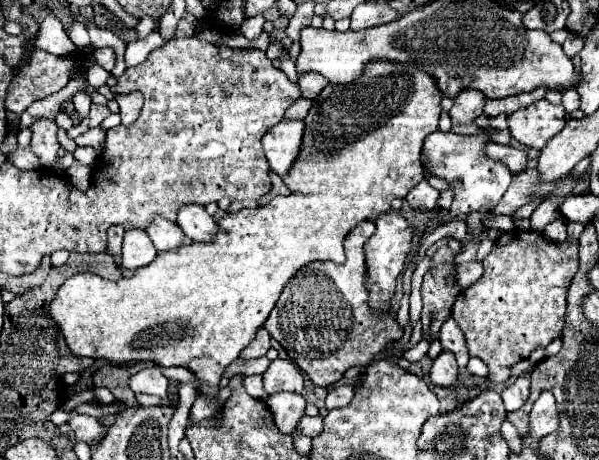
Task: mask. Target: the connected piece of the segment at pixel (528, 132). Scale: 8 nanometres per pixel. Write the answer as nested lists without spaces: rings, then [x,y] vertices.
[[[541,99],[521,111],[511,113],[507,121],[513,139],[527,147],[543,149],[549,137],[555,137],[565,127],[567,115],[563,105],[553,105],[547,99]]]

